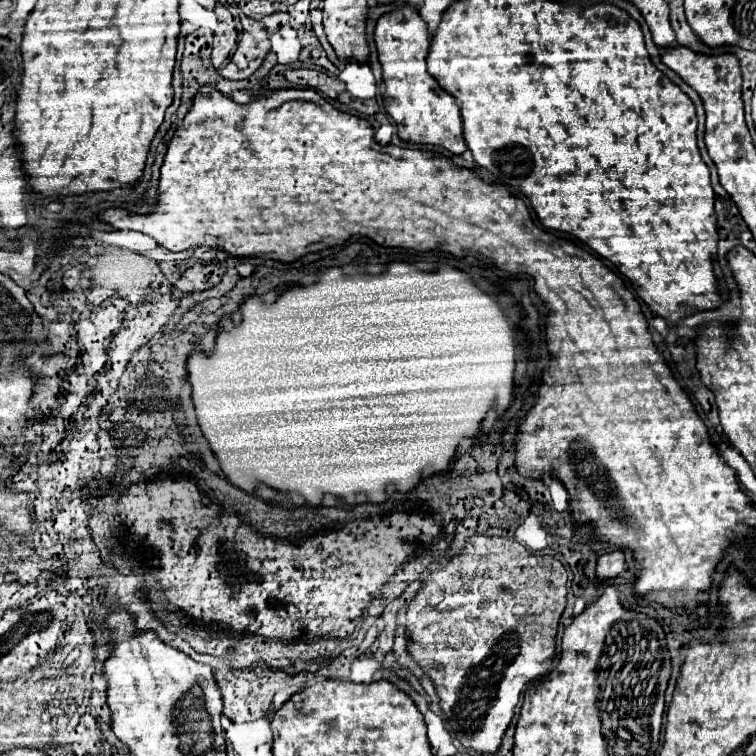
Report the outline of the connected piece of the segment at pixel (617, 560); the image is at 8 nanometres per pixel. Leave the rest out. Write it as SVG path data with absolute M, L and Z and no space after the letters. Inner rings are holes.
M614 549L610 553L604 553L600 559L598 559L598 567L596 567L596 575L600 581L606 581L606 579L614 579L618 577L622 571L624 571L624 551L620 549Z

